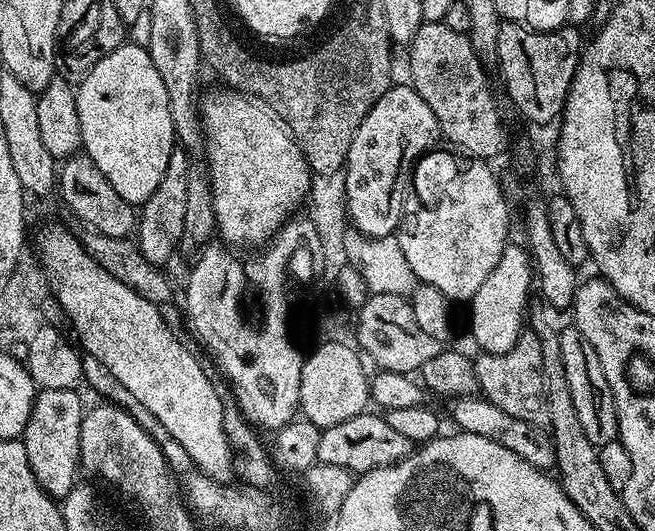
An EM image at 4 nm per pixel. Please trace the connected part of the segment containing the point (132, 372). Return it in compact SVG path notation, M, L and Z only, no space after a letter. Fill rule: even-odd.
M48 224L36 236L36 248L40 267L43 268L51 295L56 296L62 311L68 315L72 328L76 331L75 339L84 352L94 354L126 390L142 406L147 406L150 414L162 422L168 432L169 441L177 444L185 452L187 459L213 482L232 480L232 451L222 426L222 402L218 402L218 390L215 383L206 374L202 374L197 353L192 353L178 337L172 333L170 325L164 321L159 307L142 298L125 282L120 282L108 273L91 257L81 244L81 237L60 224Z

